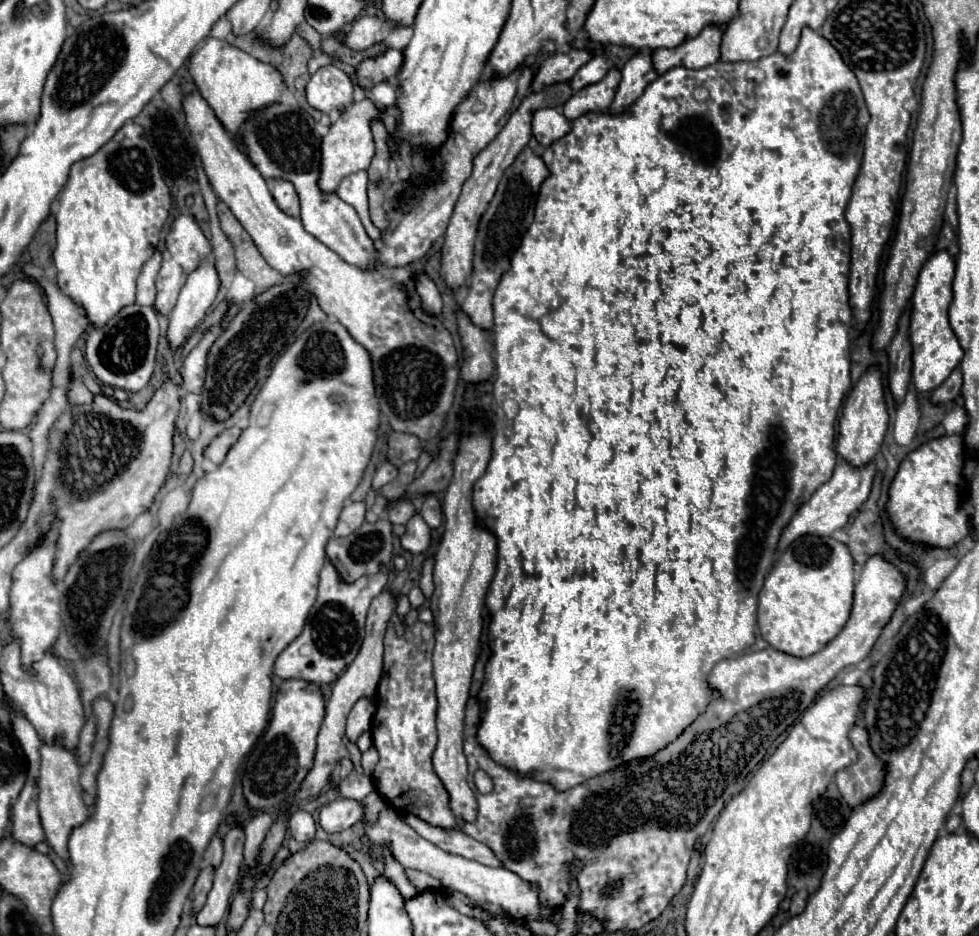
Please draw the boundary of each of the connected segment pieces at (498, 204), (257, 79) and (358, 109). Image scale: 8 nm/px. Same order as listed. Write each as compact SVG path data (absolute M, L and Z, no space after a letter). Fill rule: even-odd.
M529 146L515 158L515 162L505 170L499 188L487 206L485 214L479 222L479 232L475 240L475 256L473 256L473 276L469 284L469 292L463 298L461 310L465 316L481 330L493 330L493 310L491 300L493 292L501 280L501 276L509 270L509 260L513 252L519 248L523 234L533 222L535 202L539 196L539 188L543 180L549 176L549 168L545 166L543 158L535 154Z
M209 38L205 46L193 52L189 58L189 72L197 90L213 108L215 116L227 132L237 132L237 128L245 124L245 116L249 116L249 112L257 112L269 104L281 102L281 96L287 88L283 74L275 66L261 62L251 54L217 38Z
M359 100L359 102L353 102L335 124L331 124L329 134L321 140L321 176L319 176L321 192L333 194L337 192L345 176L369 168L375 154L375 144L369 128L371 118L379 118L379 110L371 100Z

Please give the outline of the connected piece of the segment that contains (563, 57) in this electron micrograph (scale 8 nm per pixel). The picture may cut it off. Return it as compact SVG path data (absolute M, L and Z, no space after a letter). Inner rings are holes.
M571 48L569 52L561 52L561 54L553 54L549 56L537 70L535 78L533 78L533 90L541 90L547 84L555 84L555 82L567 82L573 78L573 74L577 72L577 68L581 68L581 64L587 64L591 60L591 50L577 50Z

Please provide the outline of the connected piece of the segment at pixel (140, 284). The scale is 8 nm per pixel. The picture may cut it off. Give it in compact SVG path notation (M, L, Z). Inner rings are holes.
M155 250L155 254L143 264L143 270L137 278L137 304L151 306L155 300L155 276L161 264L161 252Z

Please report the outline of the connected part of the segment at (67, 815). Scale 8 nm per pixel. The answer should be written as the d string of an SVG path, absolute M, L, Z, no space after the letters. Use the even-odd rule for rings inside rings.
M57 742L41 744L41 774L39 774L39 816L45 830L45 838L59 858L67 860L67 840L75 826L83 824L89 816L79 786L79 764L71 750Z

